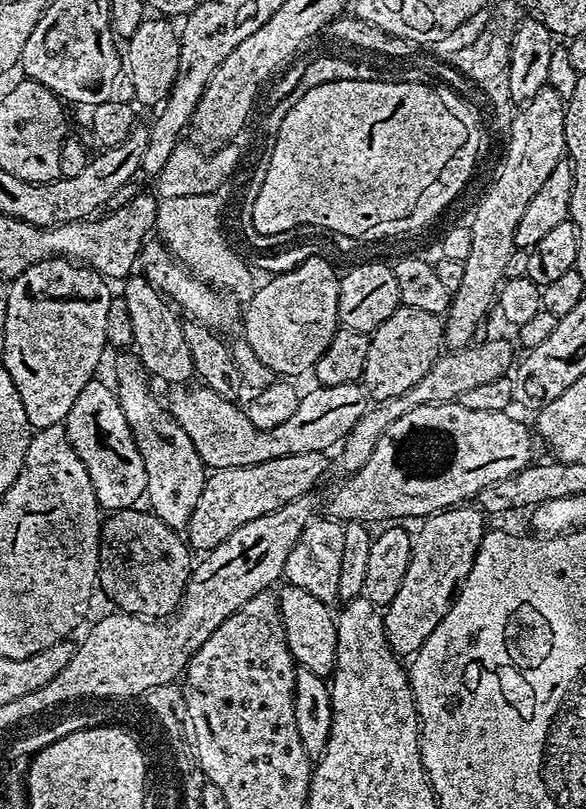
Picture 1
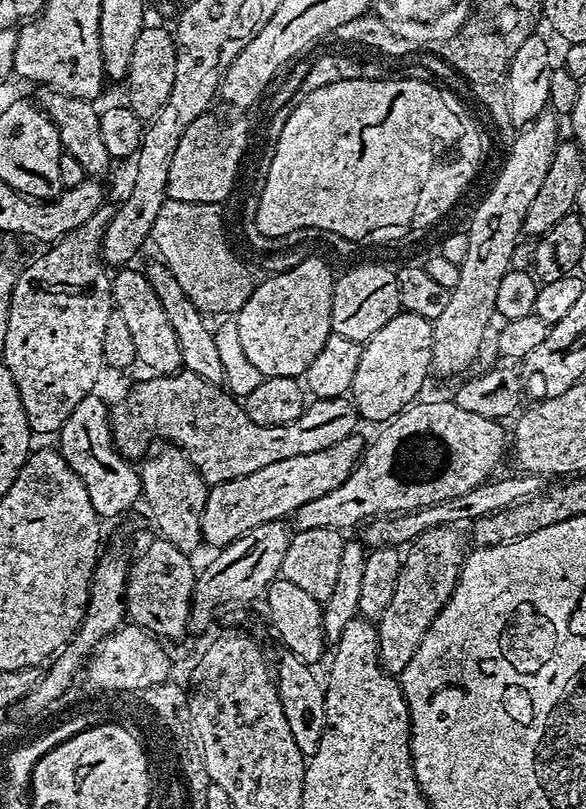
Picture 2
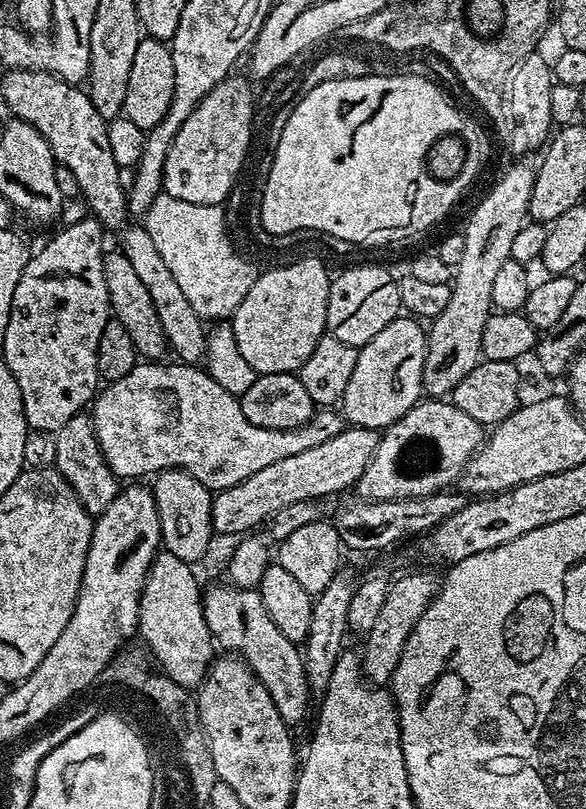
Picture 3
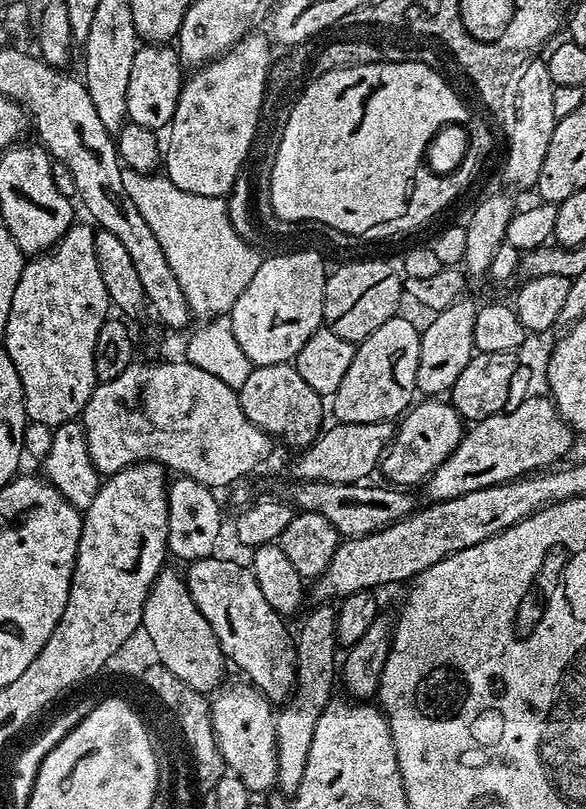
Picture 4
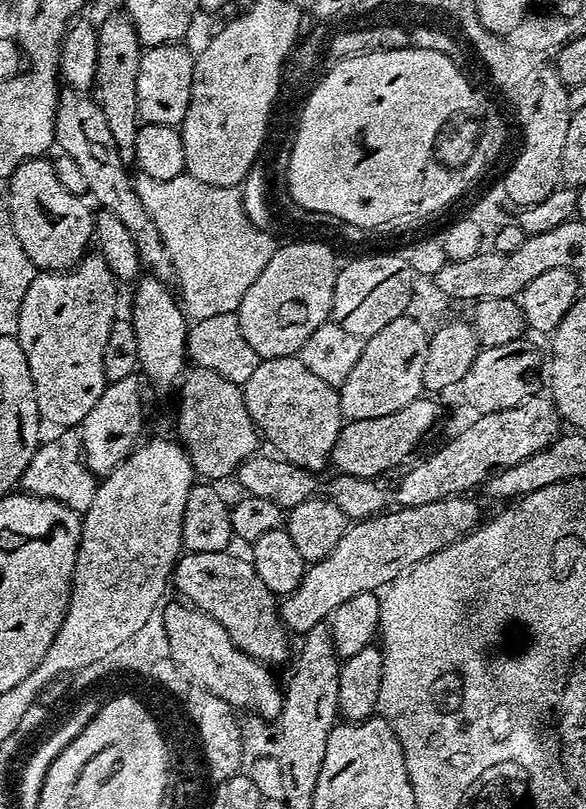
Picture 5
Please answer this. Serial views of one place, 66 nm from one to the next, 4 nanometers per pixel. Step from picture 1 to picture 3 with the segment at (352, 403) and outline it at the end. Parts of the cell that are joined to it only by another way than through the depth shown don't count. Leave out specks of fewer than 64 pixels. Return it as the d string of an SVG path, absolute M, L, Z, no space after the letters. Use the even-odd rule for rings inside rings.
M140 362L134 368L129 370L124 377L111 381L107 386L99 389L98 395L91 401L90 419L94 426L94 434L98 446L104 455L104 461L110 466L110 470L117 478L124 476L132 476L128 478L144 478L149 474L155 474L161 470L169 468L178 468L182 472L189 472L194 478L198 478L198 482L202 482L202 486L206 486L209 490L219 490L229 488L238 482L242 482L246 478L250 478L250 474L258 474L258 470L266 470L266 466L274 466L274 462L278 462L282 458L290 458L294 454L302 454L302 450L310 450L314 446L318 446L322 442L326 442L339 432L344 431L346 421L339 411L334 410L316 410L313 411L312 417L305 424L297 428L263 428L262 426L254 426L254 422L250 422L246 418L246 414L242 414L242 406L239 399L232 396L226 390L222 390L222 386L218 386L218 382L214 382L214 378L210 378L207 371L203 367L185 364L183 362L171 362L172 364L164 364L165 362Z

